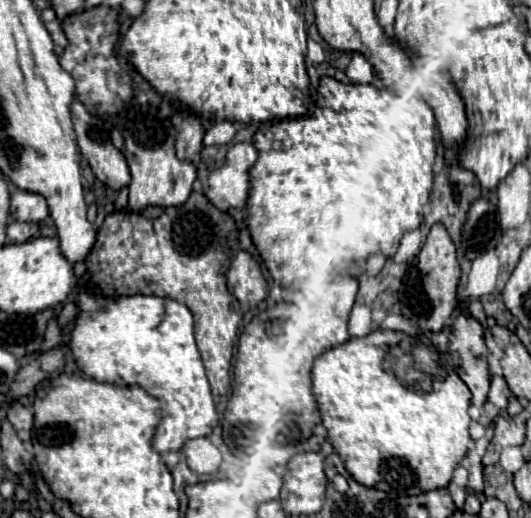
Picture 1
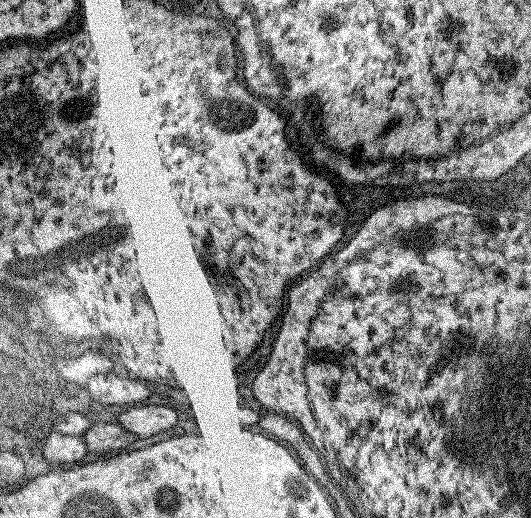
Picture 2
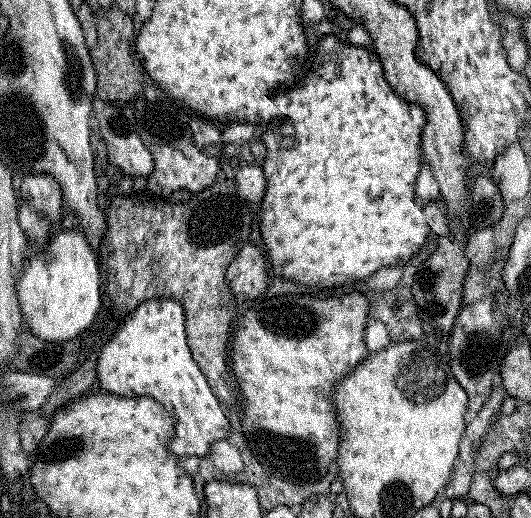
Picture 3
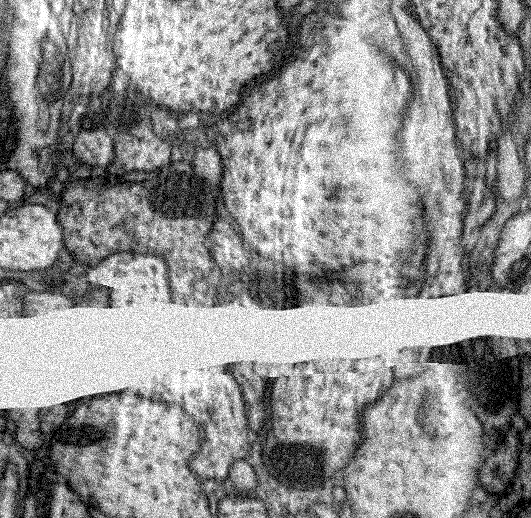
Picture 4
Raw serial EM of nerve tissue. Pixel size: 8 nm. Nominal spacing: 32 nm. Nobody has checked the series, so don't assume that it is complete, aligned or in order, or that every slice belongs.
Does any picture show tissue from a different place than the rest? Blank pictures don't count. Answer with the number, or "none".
2

